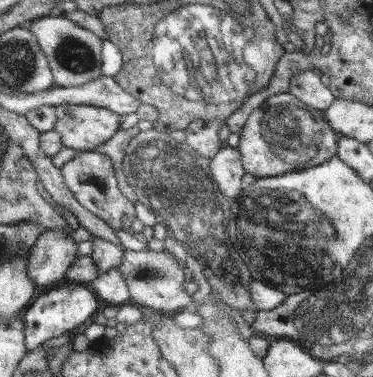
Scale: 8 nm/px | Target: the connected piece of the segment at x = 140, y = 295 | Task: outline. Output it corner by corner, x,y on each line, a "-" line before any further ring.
147,248
140,251
125,250
124,260
118,267
133,302
153,307
156,311
171,315
185,310
193,302
192,295
183,288
183,285
187,284
184,266
176,256
165,250
157,252

